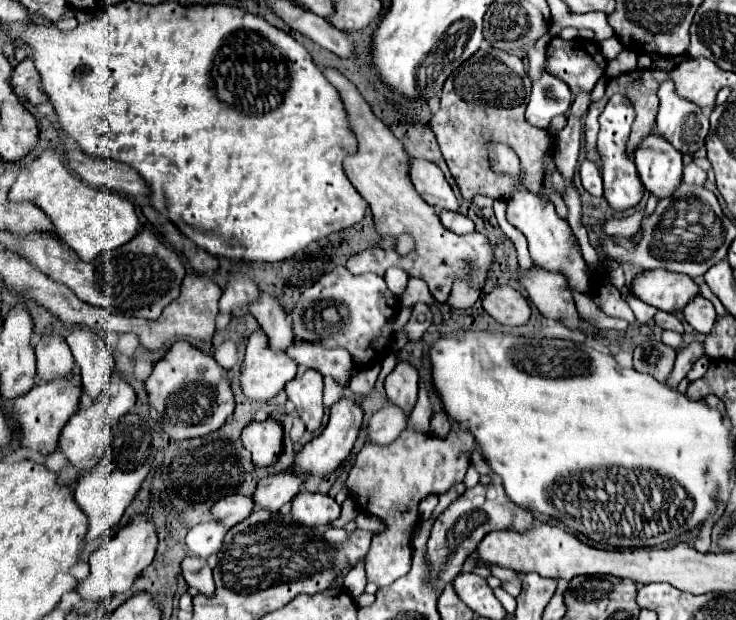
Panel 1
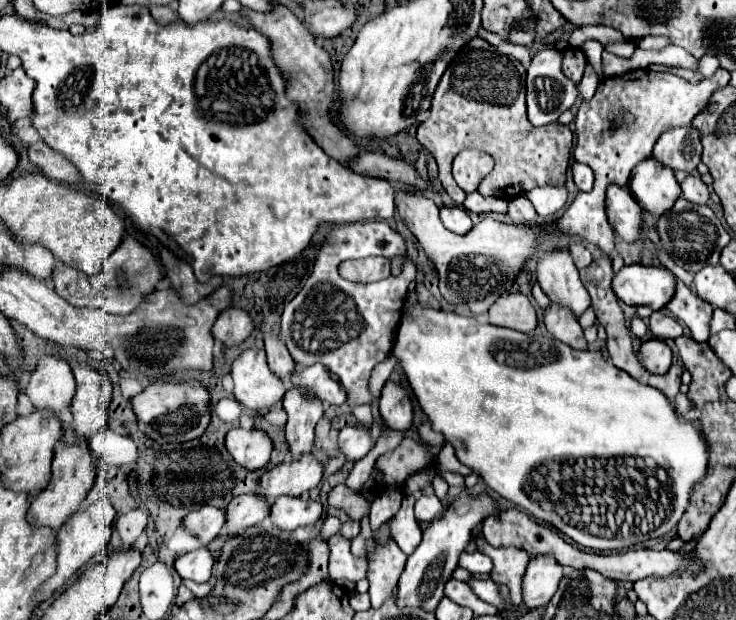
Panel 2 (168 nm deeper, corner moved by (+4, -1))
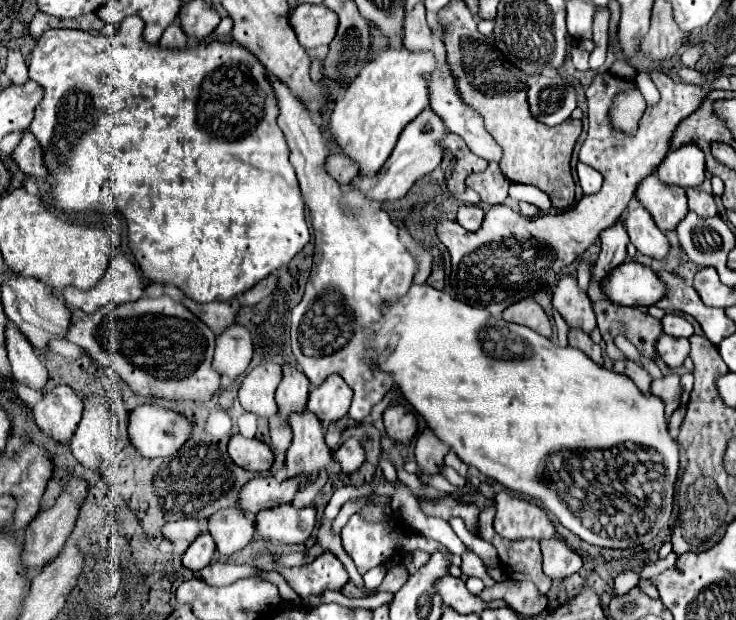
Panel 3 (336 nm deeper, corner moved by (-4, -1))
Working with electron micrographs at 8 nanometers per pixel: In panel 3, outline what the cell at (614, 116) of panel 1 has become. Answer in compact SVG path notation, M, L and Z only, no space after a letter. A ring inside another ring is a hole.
M636 199L630 201L628 211L622 217L622 221L624 221L624 227L630 235L632 245L640 253L644 253L652 259L664 259L668 255L670 243L668 243L666 235L656 227L650 213L644 213L642 205Z

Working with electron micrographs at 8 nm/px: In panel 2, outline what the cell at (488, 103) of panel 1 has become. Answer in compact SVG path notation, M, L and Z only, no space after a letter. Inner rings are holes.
M474 37L468 47L458 55L460 63L466 65L450 65L448 71L442 75L438 89L432 99L432 109L430 117L418 127L418 141L434 155L440 171L440 181L452 201L456 205L464 203L466 193L456 185L452 177L452 159L456 153L462 149L478 149L484 153L490 153L492 159L496 161L494 171L486 175L486 179L481 182L479 192L484 197L502 197L502 199L514 199L524 193L528 193L534 187L544 187L544 185L564 185L566 181L566 169L568 169L568 159L570 159L570 149L572 149L572 133L566 125L558 122L542 127L532 127L526 119L526 69L524 65L510 55L502 57L490 43L486 43L480 37Z

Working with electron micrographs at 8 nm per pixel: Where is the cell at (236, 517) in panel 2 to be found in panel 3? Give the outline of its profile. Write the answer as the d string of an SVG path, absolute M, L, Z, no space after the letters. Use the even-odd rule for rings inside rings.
M236 507L220 509L208 519L210 535L218 555L232 555L246 547L254 537L254 519L240 513Z

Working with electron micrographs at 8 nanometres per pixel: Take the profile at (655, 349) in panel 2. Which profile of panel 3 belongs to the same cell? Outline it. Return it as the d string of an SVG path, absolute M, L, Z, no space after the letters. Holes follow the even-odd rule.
M664 333L658 339L656 349L658 349L660 359L668 367L680 367L684 363L684 359L688 357L688 353L690 353L690 343L688 343L688 339L682 339L682 337L676 339L676 337L670 337L670 335Z

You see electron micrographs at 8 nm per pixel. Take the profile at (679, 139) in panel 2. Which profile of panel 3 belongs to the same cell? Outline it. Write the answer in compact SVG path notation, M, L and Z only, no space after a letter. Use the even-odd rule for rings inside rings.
M690 143L668 153L658 167L658 177L664 185L678 185L682 189L700 187L706 171L704 163L704 153Z

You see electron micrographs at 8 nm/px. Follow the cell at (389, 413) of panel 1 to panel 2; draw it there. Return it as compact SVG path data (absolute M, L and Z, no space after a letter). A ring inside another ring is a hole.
M344 427L340 431L338 441L340 441L342 453L350 461L362 459L374 447L374 441L370 437L370 429L368 427Z

